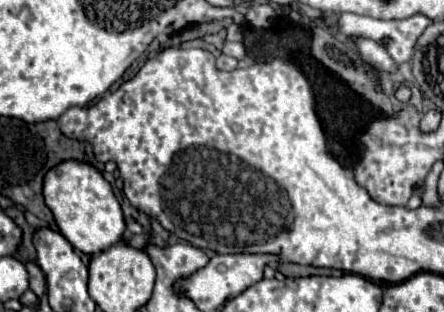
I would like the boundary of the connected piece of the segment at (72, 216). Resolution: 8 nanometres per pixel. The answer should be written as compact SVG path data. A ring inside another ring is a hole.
M65 161L53 167L45 175L43 195L61 235L73 245L75 251L95 255L123 239L125 219L121 205L115 199L111 185L95 167L79 161Z

